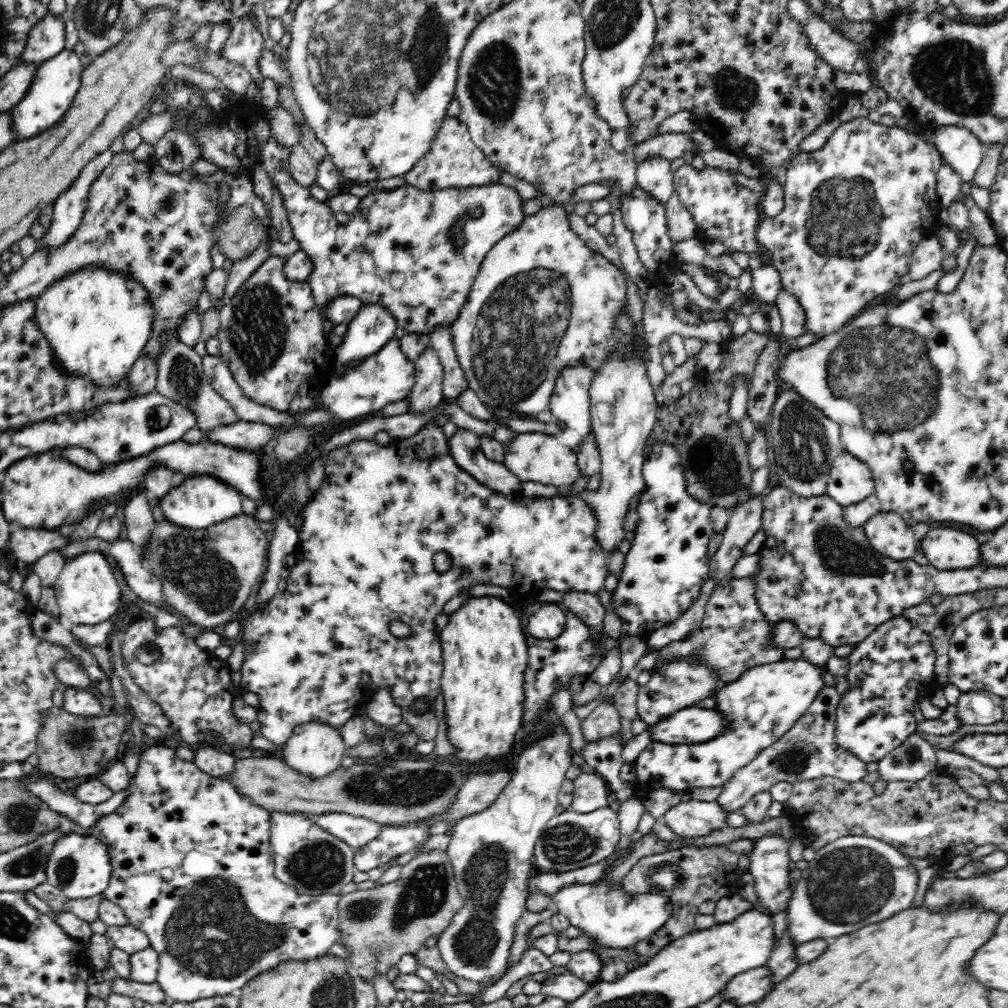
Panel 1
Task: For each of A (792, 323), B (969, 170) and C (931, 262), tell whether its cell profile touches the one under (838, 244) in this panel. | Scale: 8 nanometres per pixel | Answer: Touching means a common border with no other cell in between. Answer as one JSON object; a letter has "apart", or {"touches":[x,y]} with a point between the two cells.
{"A":{"touches":[799,306]},"B":{"touches":[937,151]},"C":{"touches":[913,251]}}

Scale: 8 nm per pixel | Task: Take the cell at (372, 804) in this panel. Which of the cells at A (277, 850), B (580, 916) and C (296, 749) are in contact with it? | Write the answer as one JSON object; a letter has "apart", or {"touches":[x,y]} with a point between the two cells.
{"A":{"touches":[285,812]},"B":"apart","C":{"touches":[305,775]}}

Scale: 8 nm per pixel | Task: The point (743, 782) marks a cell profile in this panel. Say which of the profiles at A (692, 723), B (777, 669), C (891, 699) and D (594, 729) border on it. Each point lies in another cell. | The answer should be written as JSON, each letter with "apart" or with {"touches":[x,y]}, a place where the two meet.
{"A":"apart","B":{"touches":[776,740]},"C":{"touches":[835,740]},"D":"apart"}

